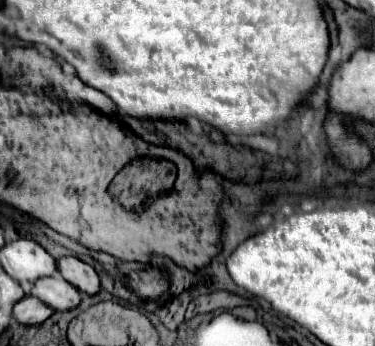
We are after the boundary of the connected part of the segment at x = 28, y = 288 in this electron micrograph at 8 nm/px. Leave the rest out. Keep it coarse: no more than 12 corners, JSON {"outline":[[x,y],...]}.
{"outline":[[61,275],[25,285],[59,311],[73,309],[81,293]]}

